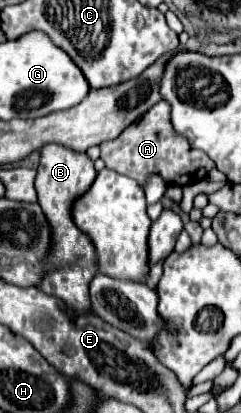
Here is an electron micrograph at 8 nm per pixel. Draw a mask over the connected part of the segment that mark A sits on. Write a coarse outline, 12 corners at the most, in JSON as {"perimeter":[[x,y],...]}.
{"perimeter":[[152,105],[118,139],[100,145],[108,169],[140,185],[170,185],[216,167],[170,125],[170,105]]}

